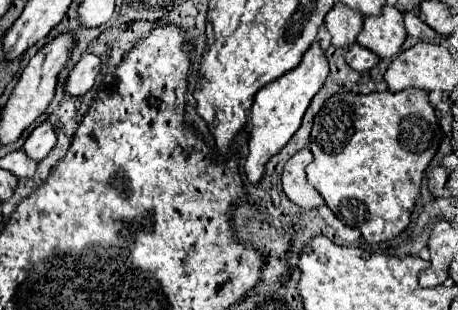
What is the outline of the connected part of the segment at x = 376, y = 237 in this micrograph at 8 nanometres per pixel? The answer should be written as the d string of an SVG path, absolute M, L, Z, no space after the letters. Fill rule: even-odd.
M419 88L371 94L341 92L331 96L315 114L309 144L313 162L307 166L307 180L343 224L359 226L365 242L383 242L407 228L419 196L423 170L437 152L437 138L439 126L435 110L427 100L427 92Z

